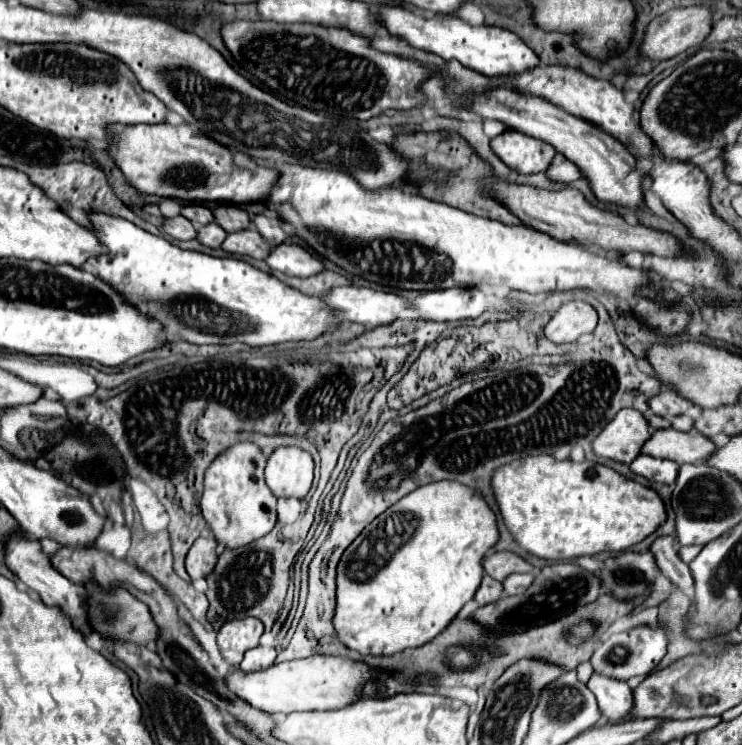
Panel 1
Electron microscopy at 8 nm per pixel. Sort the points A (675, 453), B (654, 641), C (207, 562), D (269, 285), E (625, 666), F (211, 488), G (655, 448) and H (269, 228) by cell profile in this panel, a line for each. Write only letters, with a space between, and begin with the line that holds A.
A G
B E
C
D
F
H

